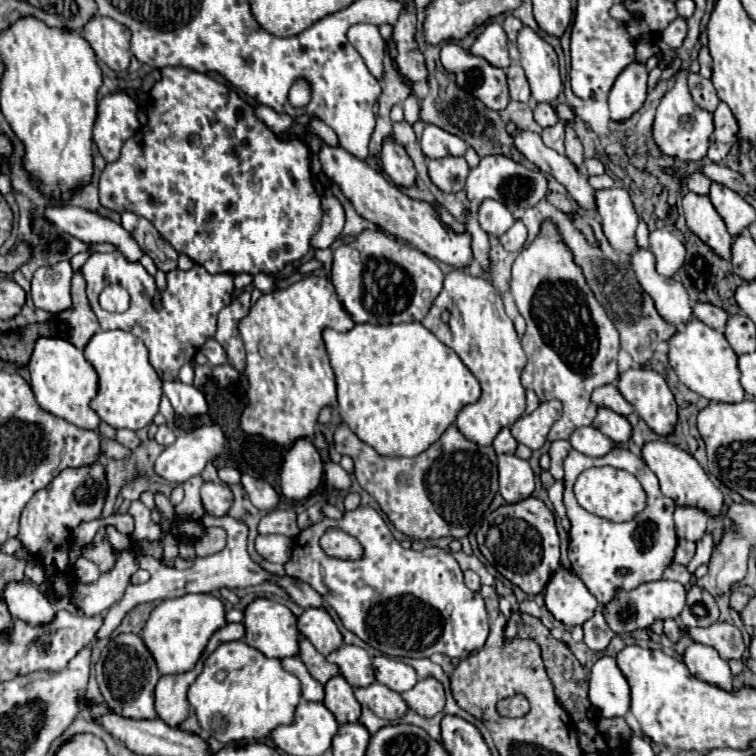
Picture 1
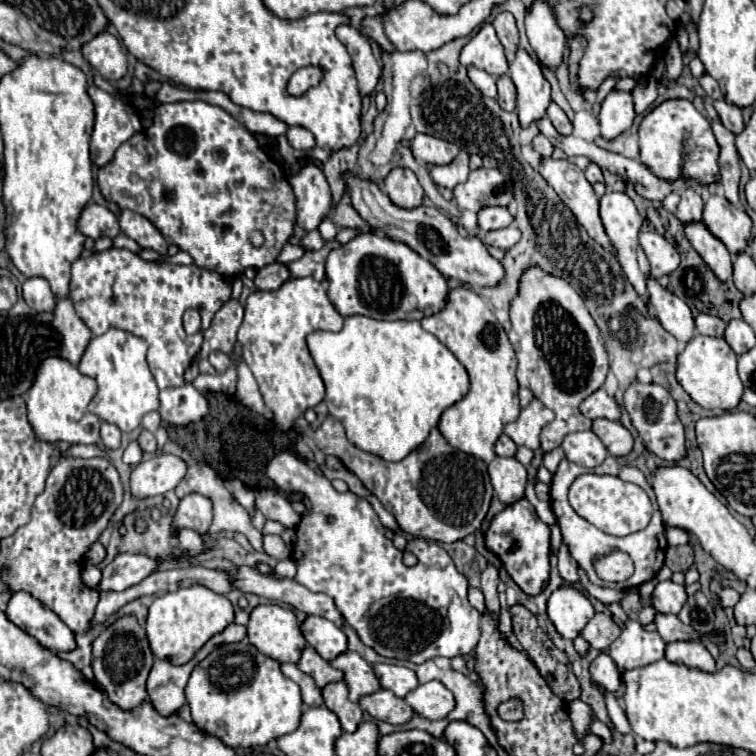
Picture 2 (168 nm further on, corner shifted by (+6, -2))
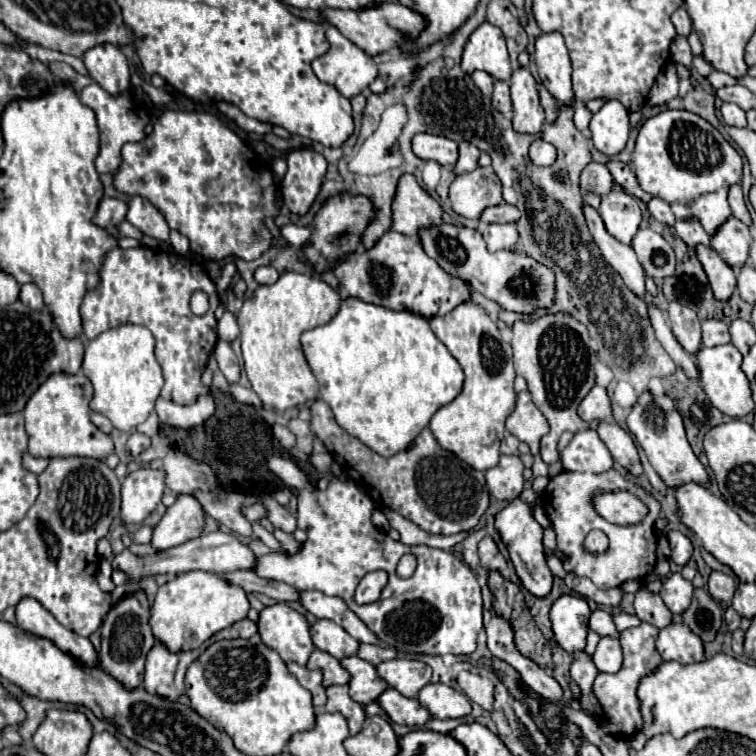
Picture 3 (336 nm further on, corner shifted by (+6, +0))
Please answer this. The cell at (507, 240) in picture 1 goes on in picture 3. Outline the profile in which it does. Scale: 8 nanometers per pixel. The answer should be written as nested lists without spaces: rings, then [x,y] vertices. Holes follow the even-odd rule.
[[[512,223],[508,225],[486,225],[486,229],[482,231],[484,235],[484,241],[488,245],[488,251],[496,253],[496,251],[502,251],[502,249],[512,249],[518,241],[518,231]]]

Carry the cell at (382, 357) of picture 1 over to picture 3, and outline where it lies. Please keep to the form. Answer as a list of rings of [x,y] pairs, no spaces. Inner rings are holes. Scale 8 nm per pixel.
[[[356,297],[342,299],[330,323],[302,333],[302,349],[320,383],[320,397],[330,405],[336,423],[382,457],[392,457],[406,449],[428,425],[430,417],[456,399],[464,383],[462,367],[432,333],[426,317],[410,311],[392,311]]]

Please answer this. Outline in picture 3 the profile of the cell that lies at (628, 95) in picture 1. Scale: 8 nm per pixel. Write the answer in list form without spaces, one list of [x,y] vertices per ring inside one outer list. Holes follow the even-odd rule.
[[[606,101],[604,107],[592,115],[590,139],[594,147],[604,155],[618,155],[628,141],[630,125],[628,111],[618,101]]]

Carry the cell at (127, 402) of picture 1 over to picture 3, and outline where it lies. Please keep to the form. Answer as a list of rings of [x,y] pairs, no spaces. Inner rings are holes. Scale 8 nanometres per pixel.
[[[120,325],[86,341],[82,373],[94,385],[90,409],[108,417],[120,431],[132,431],[148,419],[164,385],[162,369],[154,355],[154,335],[144,325]]]

